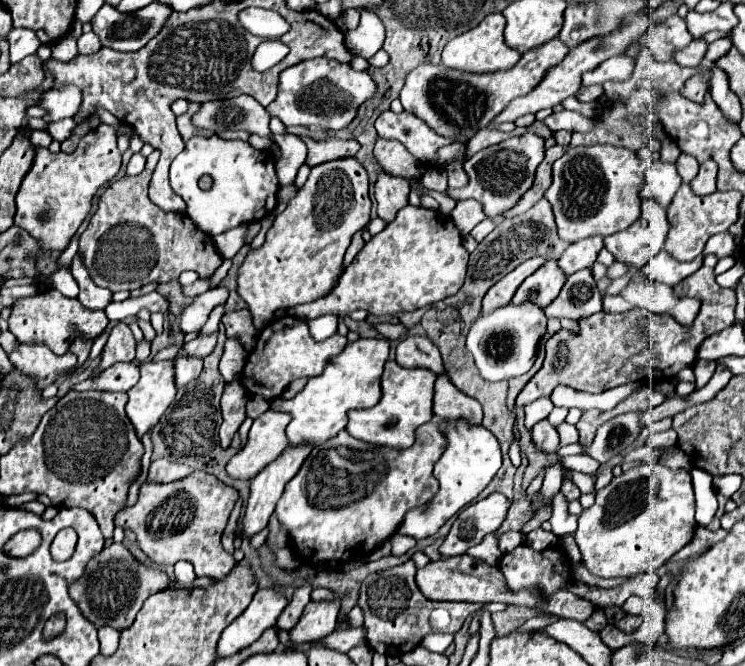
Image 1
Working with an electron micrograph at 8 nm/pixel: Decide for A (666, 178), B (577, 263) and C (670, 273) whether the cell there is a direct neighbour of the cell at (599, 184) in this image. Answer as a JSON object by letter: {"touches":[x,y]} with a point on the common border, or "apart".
{"A":{"touches":[642,182]},"B":{"touches":[588,236]},"C":"apart"}

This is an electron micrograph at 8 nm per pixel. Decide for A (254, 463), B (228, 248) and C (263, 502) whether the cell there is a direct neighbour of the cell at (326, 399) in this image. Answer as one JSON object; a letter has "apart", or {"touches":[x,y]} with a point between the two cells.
{"A":{"touches":[287,425]},"B":"apart","C":{"touches":[302,442]}}

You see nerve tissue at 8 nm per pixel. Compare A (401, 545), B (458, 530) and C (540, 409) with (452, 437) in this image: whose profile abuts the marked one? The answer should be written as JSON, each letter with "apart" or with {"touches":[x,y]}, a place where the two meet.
{"A":{"touches":[406,535]},"B":{"touches":[466,506]},"C":"apart"}

